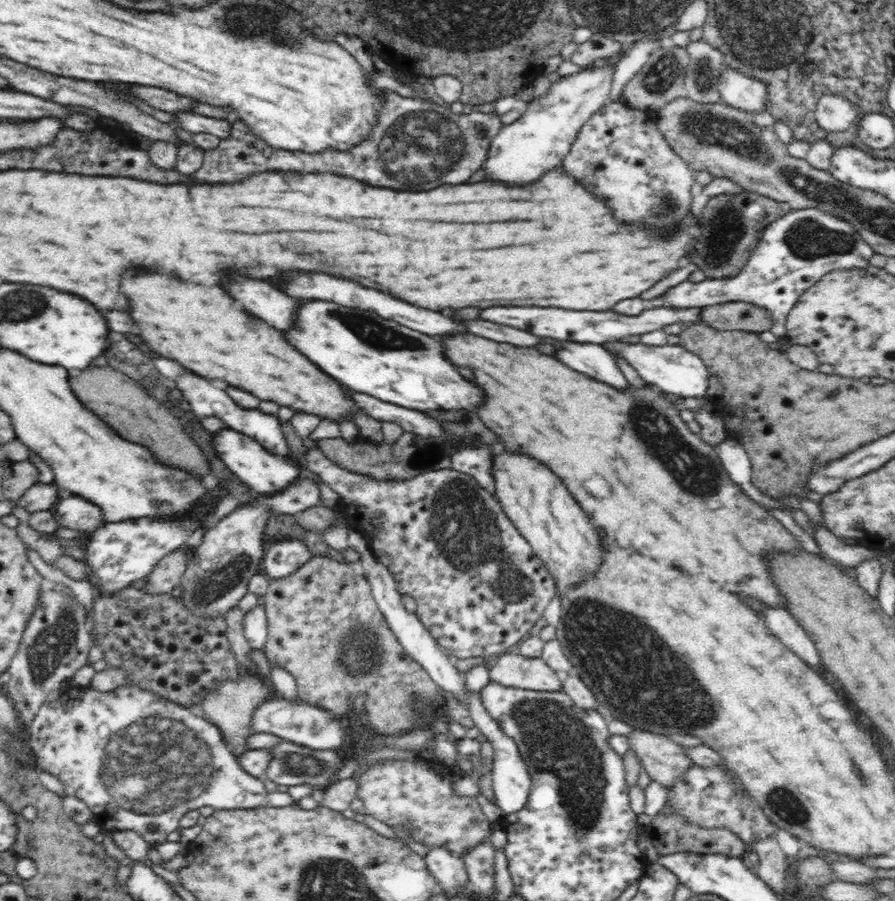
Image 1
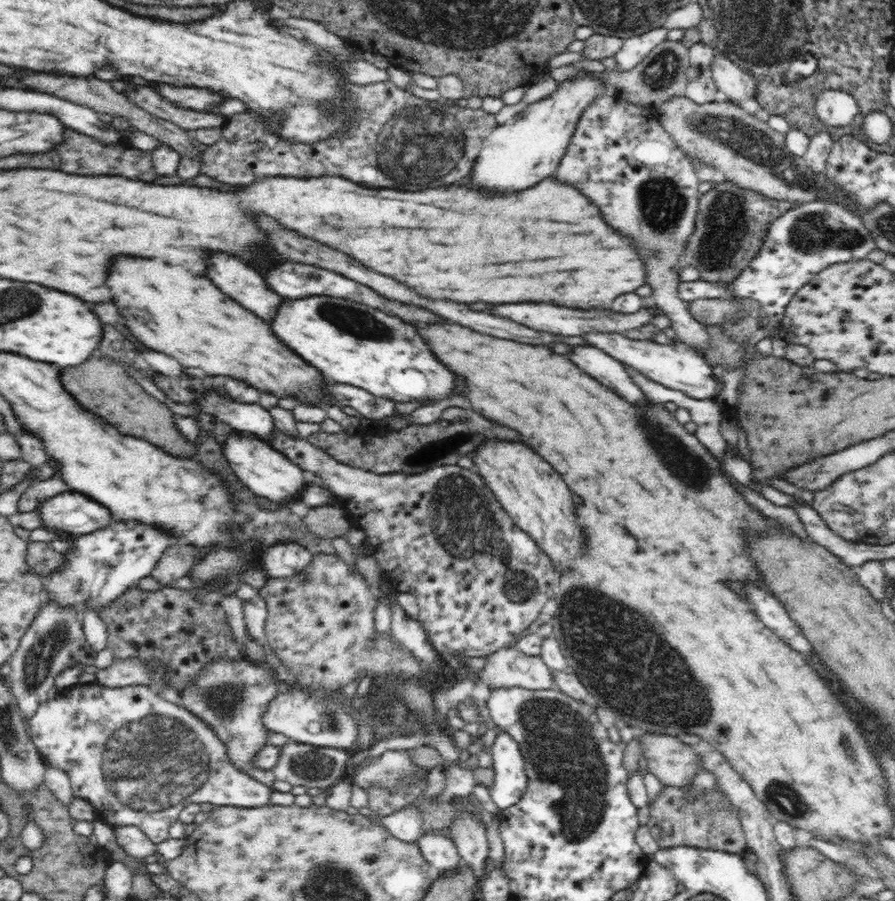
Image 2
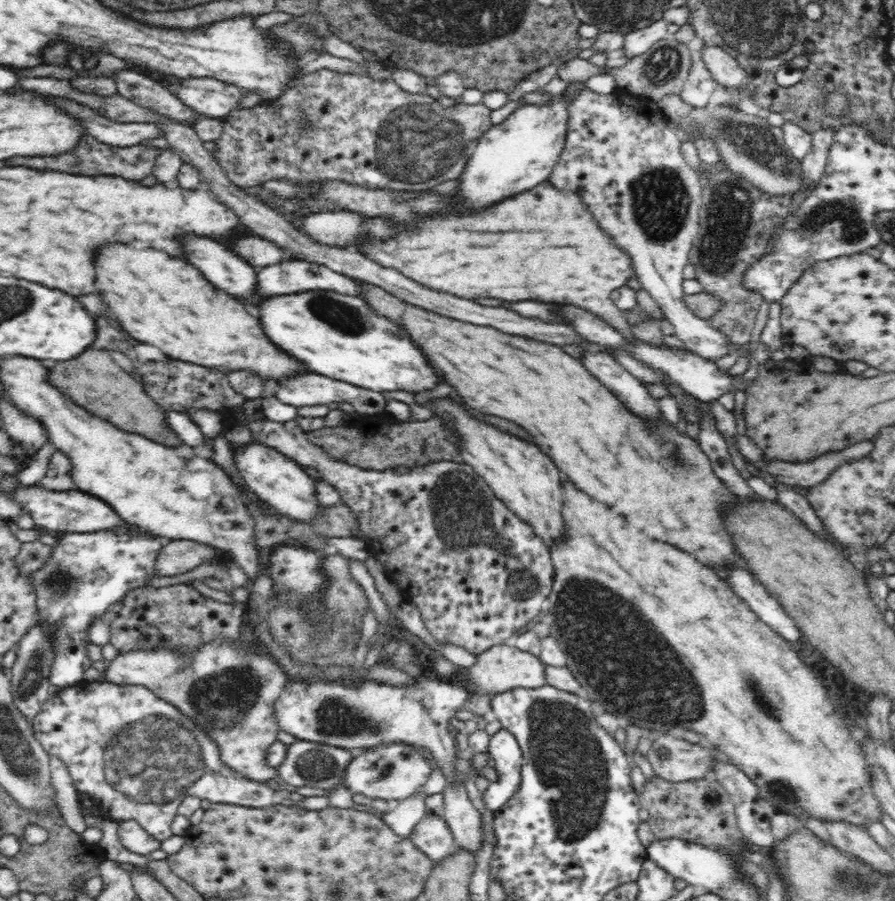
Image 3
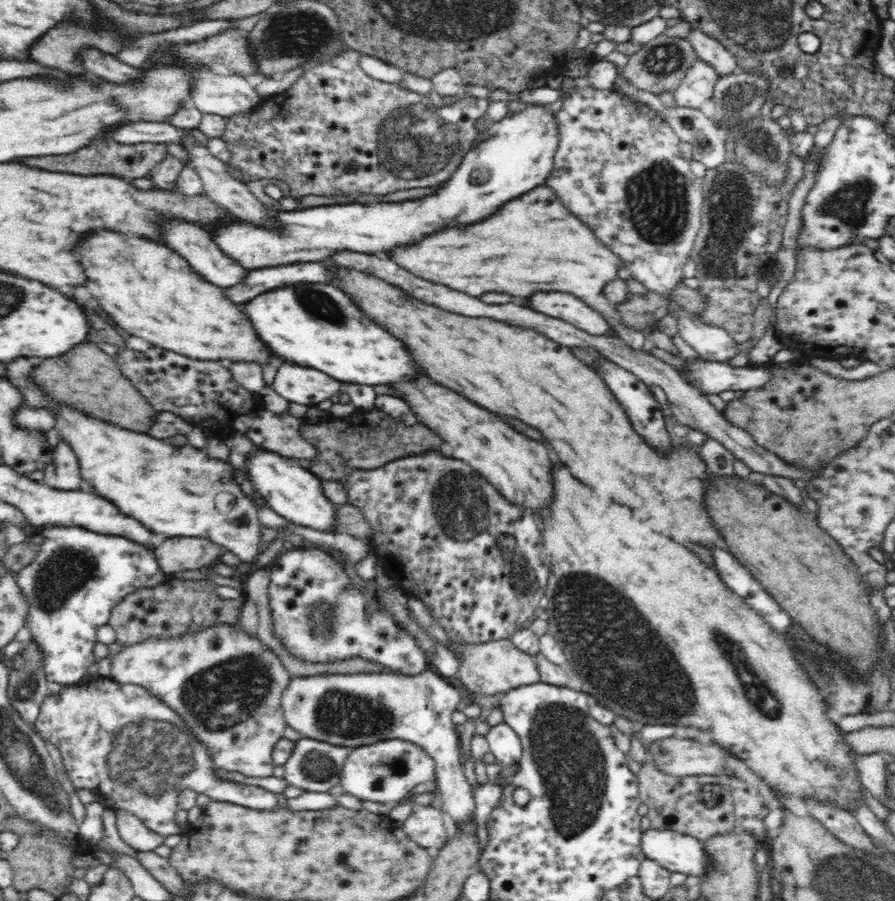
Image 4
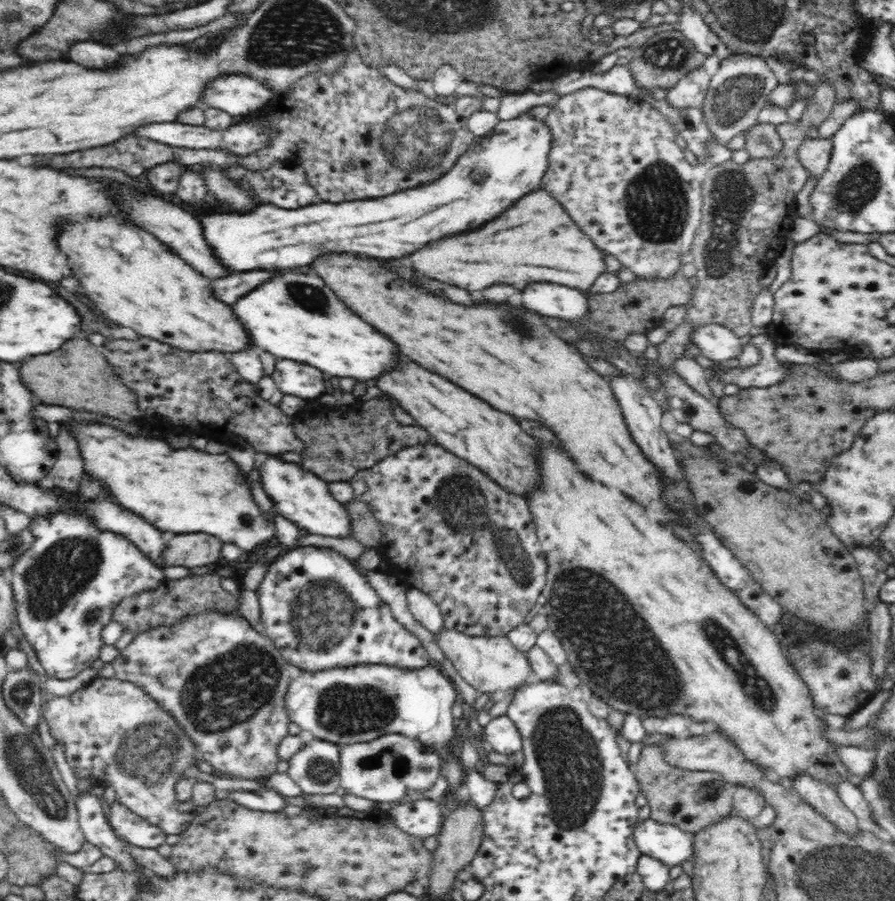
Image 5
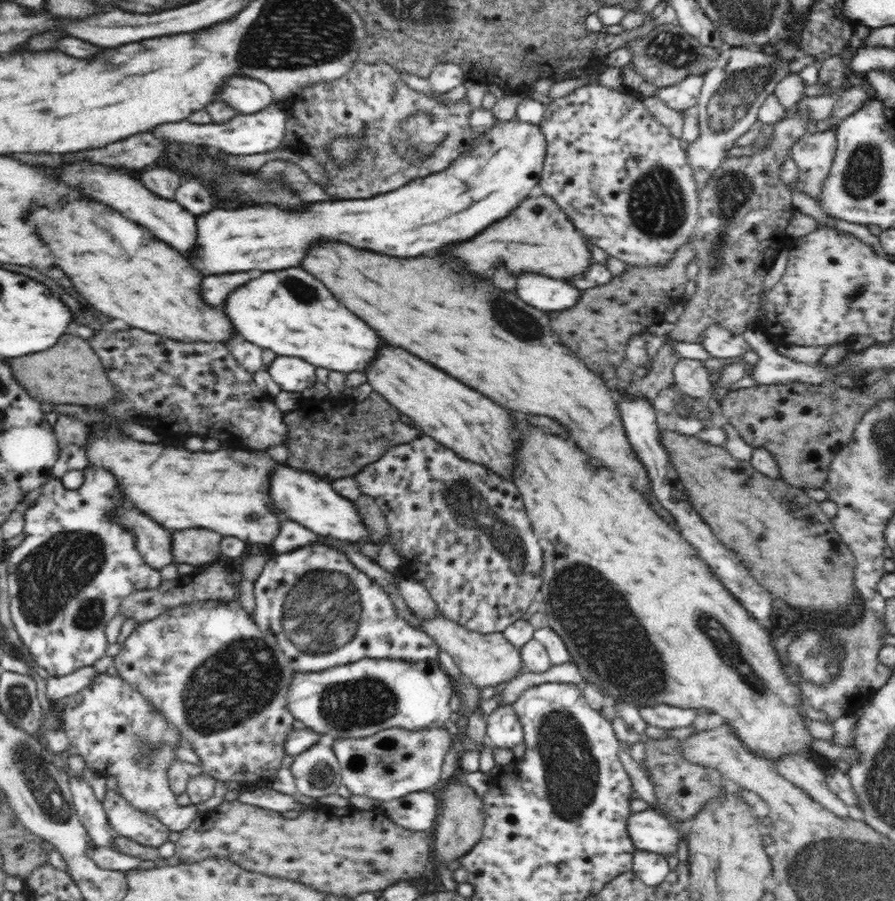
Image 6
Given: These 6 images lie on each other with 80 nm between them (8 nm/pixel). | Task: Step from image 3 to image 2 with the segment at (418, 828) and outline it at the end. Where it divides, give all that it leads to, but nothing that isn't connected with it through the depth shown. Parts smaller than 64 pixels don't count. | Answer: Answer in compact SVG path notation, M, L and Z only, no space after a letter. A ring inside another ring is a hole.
M441 830L421 833L416 844L433 870L438 875L454 872L462 863L462 858L453 840Z

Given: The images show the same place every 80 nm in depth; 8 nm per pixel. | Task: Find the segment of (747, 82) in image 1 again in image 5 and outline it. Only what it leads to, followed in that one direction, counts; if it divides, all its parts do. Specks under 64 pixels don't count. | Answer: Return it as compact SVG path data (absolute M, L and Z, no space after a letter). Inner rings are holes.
M681 2L683 5L679 16L678 26L694 44L696 50L706 56L717 56L720 61L726 60L732 53L731 50L720 40L717 34L702 20L700 13Z

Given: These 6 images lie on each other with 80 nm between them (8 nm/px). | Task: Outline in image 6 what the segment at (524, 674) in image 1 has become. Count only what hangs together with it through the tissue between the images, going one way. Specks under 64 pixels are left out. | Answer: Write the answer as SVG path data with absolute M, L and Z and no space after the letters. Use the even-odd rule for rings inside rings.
M438 610L438 614L434 619L426 620L416 617L421 620L421 629L428 634L434 641L437 642L440 650L445 650L453 658L455 665L460 669L463 676L477 686L478 689L483 689L486 686L498 686L502 682L510 682L520 674L522 668L522 657L520 657L520 649L508 641L502 633L481 634L476 631L464 629L454 621L450 621L444 617Z

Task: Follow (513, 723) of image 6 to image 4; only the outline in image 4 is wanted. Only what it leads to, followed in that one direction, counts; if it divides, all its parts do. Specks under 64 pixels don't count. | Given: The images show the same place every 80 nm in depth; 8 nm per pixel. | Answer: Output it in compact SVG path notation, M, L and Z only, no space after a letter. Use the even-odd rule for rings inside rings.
M506 722L490 728L486 735L490 751L500 765L518 764L523 756L523 746L517 734Z

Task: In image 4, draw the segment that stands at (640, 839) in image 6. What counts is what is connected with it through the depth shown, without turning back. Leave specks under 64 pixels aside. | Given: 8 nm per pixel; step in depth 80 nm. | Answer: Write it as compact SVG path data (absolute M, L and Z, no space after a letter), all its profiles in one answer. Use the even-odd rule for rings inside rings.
M648 829L641 837L642 851L646 858L656 861L662 868L670 872L680 872L686 876L702 877L708 872L708 857L704 853L703 844L688 834L680 834L675 830Z

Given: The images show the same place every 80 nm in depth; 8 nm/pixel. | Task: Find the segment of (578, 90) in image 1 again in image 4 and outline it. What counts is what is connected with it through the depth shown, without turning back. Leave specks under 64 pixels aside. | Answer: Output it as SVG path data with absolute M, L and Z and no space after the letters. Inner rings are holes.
M531 105L500 122L492 123L479 133L476 144L466 152L458 170L434 196L394 204L344 204L318 206L300 212L280 212L276 220L284 228L282 234L256 228L248 222L226 222L214 230L214 240L224 254L248 270L254 270L262 266L268 268L294 262L322 262L336 250L380 254L400 244L418 242L442 226L478 222L494 214L512 198L526 194L534 186L545 184L560 141L556 121L556 113L540 105Z

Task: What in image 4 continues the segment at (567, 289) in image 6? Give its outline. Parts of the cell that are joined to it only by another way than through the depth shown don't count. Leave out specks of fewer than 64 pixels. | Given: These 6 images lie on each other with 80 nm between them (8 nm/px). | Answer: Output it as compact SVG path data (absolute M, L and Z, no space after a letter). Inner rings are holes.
M534 294L530 306L552 318L560 318L592 336L613 336L609 319L573 294Z

